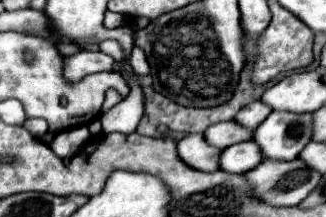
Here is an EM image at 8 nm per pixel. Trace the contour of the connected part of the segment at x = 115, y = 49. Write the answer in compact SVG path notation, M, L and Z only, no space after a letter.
M106 39L106 41L102 41L102 43L100 43L100 51L108 53L108 55L110 55L114 61L118 61L118 63L122 63L122 61L126 59L126 55L124 55L120 43L114 41L114 39Z

